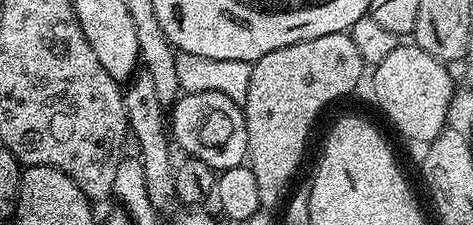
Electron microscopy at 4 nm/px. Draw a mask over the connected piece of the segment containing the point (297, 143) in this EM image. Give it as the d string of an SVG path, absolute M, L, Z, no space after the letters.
M348 32L322 34L322 38L310 38L306 42L282 46L278 50L270 50L270 54L252 64L250 90L246 90L242 107L248 139L246 164L252 169L254 178L258 178L258 198L261 204L279 205L285 199L289 191L288 179L299 170L300 163L304 160L304 151L308 148L308 135L311 134L320 111L327 104L342 99L347 92L354 91L364 71L366 65L362 54L358 54L358 46L354 46Z

